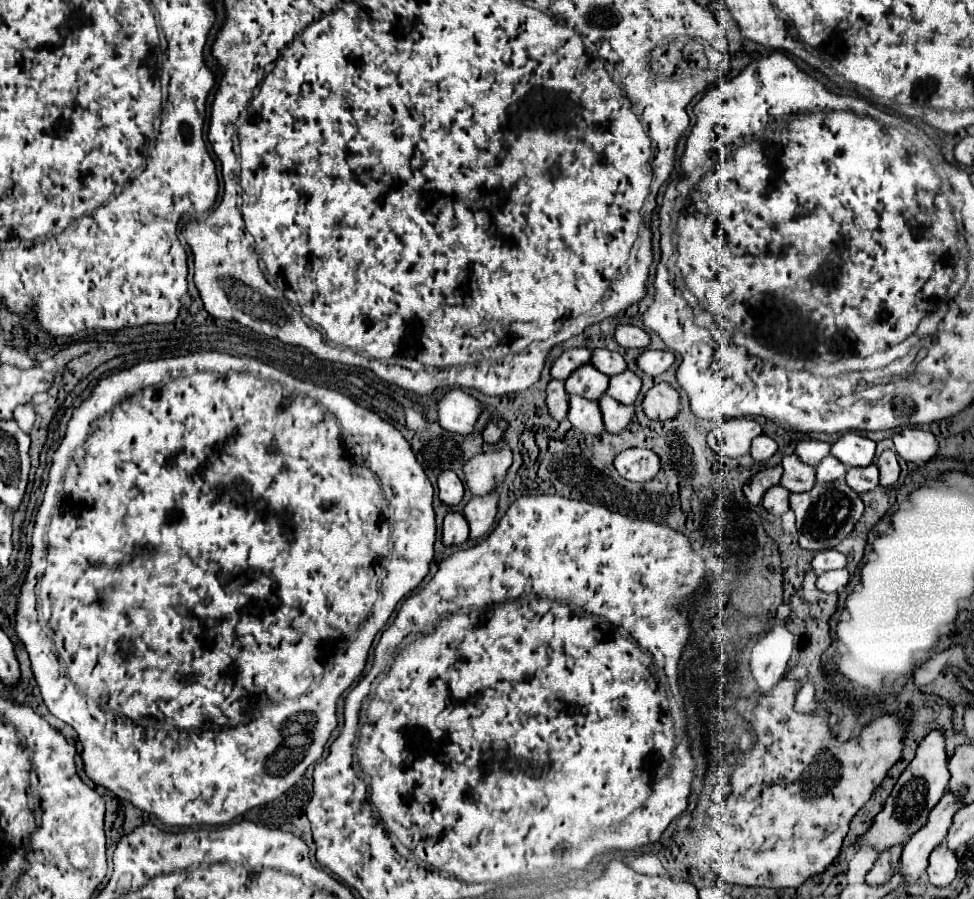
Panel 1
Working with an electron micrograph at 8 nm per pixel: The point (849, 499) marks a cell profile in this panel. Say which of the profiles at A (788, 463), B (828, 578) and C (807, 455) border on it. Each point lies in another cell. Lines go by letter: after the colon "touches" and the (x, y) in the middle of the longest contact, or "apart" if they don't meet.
A: touches (804, 491)
B: apart
C: apart

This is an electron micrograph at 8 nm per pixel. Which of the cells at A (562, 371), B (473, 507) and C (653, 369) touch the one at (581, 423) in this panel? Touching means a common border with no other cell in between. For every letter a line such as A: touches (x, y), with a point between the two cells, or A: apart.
A: apart
B: apart
C: apart

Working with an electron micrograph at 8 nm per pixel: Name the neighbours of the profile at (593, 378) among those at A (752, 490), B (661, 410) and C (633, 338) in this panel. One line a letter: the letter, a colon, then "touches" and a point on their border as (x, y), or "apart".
A: apart
B: apart
C: apart

